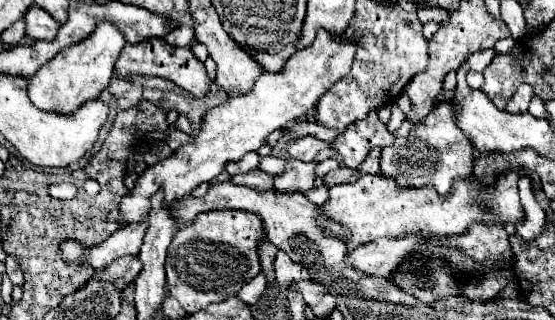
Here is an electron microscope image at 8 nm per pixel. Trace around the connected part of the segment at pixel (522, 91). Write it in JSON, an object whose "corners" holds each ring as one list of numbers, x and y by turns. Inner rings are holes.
{"corners":[[522,83,522,85,518,87,518,91,514,93,514,97,512,97,508,103,520,103,520,113,522,113,522,111,528,111,528,105,530,105,532,97,534,97,532,87,526,85,526,83]]}

